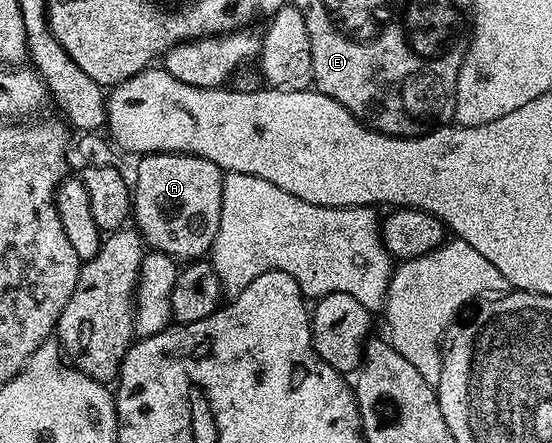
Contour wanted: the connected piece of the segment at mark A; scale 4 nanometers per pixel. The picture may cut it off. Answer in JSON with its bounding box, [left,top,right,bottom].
[131,152,225,262]

